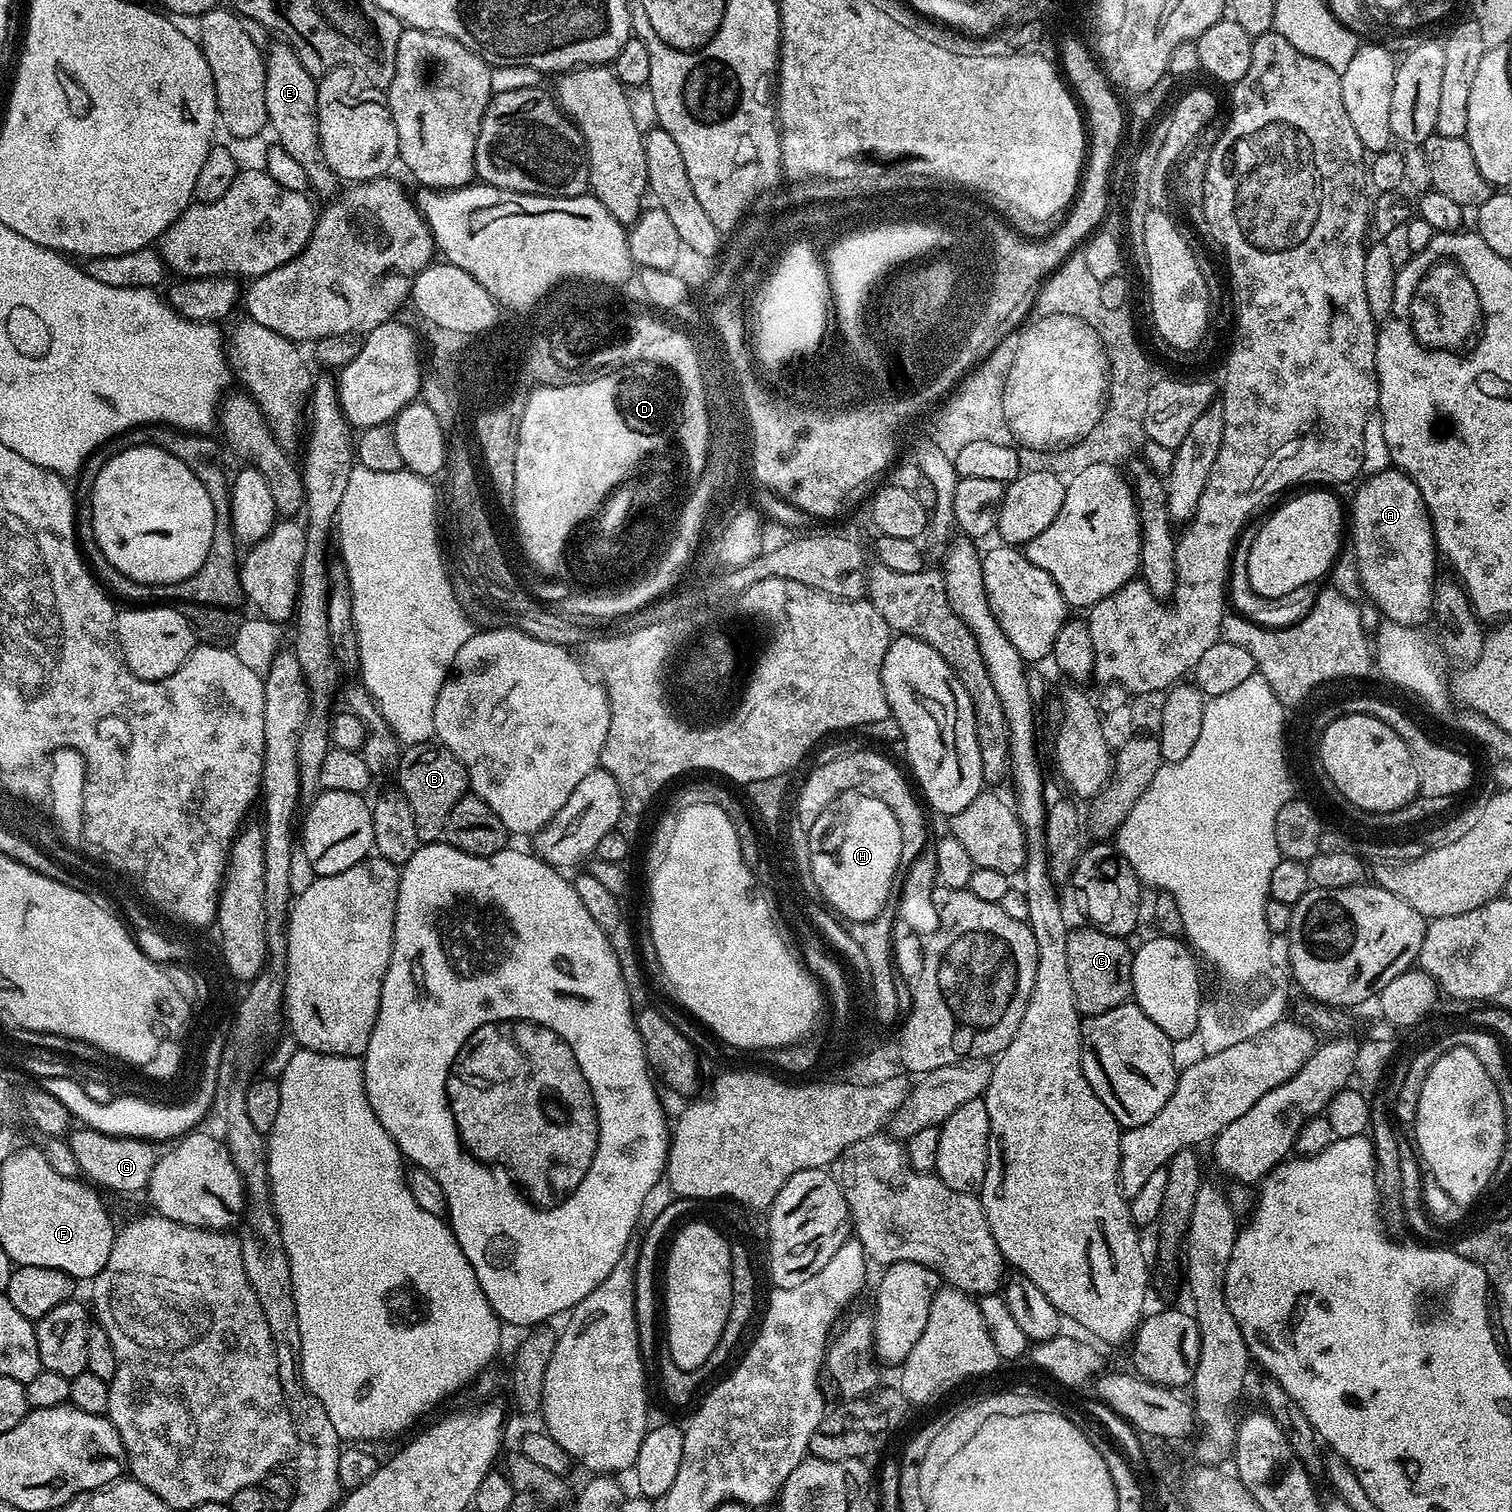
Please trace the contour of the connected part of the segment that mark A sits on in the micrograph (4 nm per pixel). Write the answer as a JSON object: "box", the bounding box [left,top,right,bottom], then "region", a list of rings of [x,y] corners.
{"box":[1350,466,1438,626],"region":[[[1390,466],[1384,472],[1373,472],[1367,479],[1352,500],[1352,516],[1350,512],[1352,548],[1356,551],[1356,564],[1360,567],[1360,580],[1364,583],[1364,592],[1384,614],[1390,613],[1392,620],[1424,626],[1433,615],[1433,593],[1438,583],[1436,535],[1432,532],[1432,519],[1428,516],[1426,502],[1422,502],[1418,486],[1414,486],[1411,478],[1395,466]]]}

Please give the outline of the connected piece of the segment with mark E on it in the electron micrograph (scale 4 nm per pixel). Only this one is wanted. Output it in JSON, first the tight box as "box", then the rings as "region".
{"box":[264,42,338,198],"region":[[[276,42],[268,48],[264,69],[266,70],[266,114],[271,131],[276,131],[275,139],[284,147],[286,154],[290,154],[290,158],[302,162],[313,193],[316,191],[318,195],[324,196],[323,198],[335,197],[338,192],[338,187],[336,188],[338,177],[330,170],[330,166],[326,166],[326,162],[320,159],[320,130],[316,122],[317,77],[310,75],[306,66],[302,66],[296,51],[286,42]]]}

